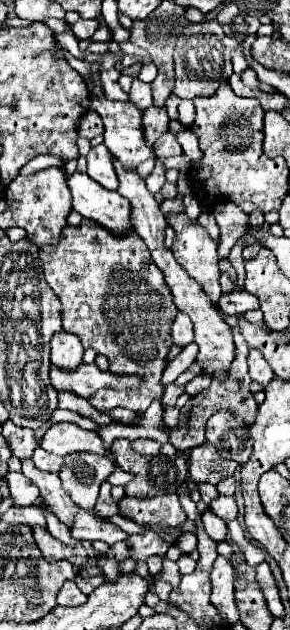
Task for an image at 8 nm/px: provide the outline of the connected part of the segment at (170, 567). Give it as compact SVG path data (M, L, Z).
M166 558L164 564L162 564L160 574L158 576L152 576L152 580L166 580L166 582L170 582L176 588L180 584L180 572L178 572L176 562L172 562L172 560Z

